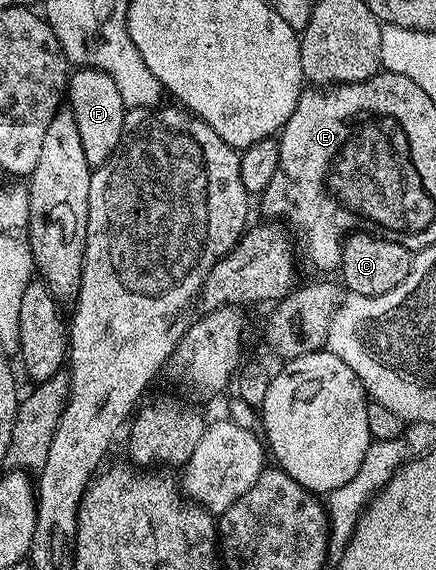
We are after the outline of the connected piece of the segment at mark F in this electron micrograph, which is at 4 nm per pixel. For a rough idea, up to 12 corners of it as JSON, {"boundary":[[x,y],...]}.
{"boundary":[[79,67],[68,106],[91,169],[108,162],[128,109],[108,74]]}

